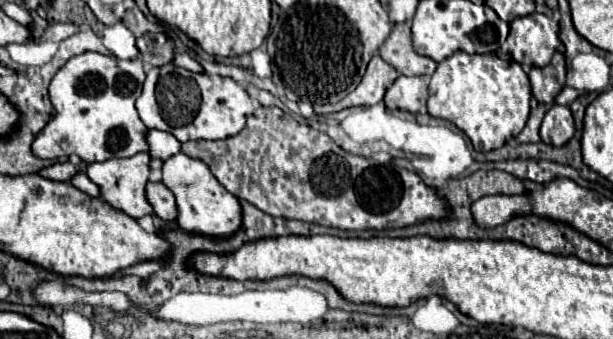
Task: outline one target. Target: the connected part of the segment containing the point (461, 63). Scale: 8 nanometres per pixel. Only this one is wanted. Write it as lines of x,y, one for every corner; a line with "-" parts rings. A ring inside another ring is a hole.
457,51
441,61
429,81
429,115
455,123
473,143
475,151
493,151
509,137
523,131
529,117
531,85
527,73
515,61
503,61
493,53
469,55

